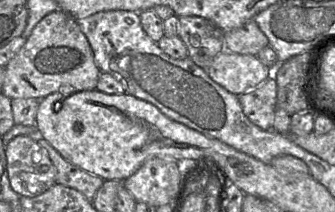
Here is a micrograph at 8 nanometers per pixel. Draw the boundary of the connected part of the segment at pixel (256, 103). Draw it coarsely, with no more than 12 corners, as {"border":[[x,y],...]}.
{"border":[[268,78],[238,95],[245,116],[271,130],[277,85]]}

